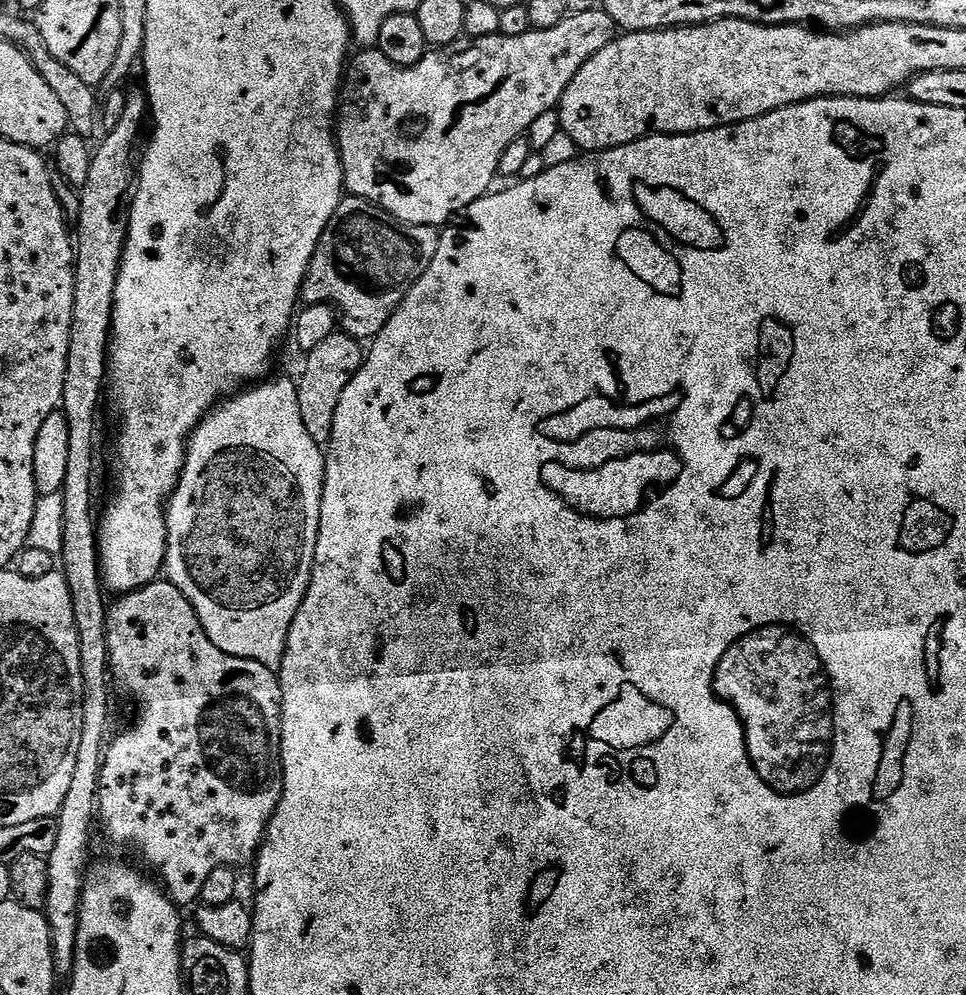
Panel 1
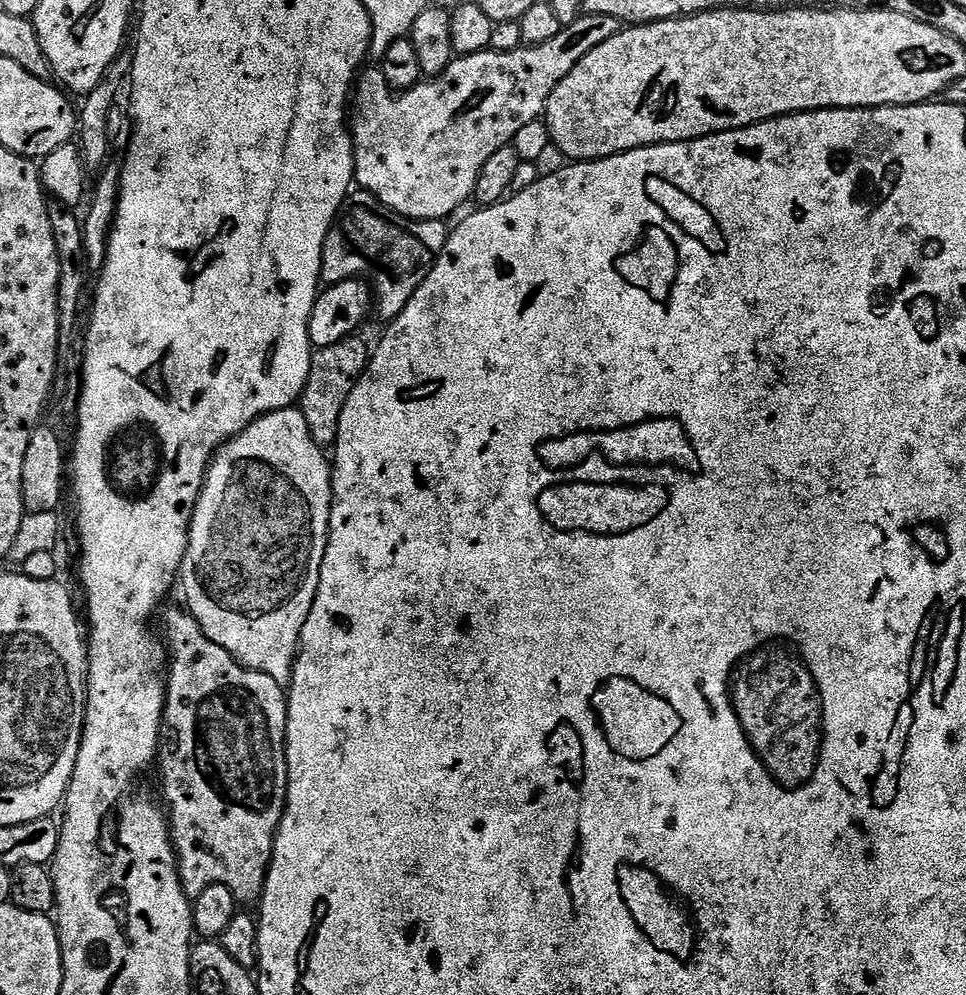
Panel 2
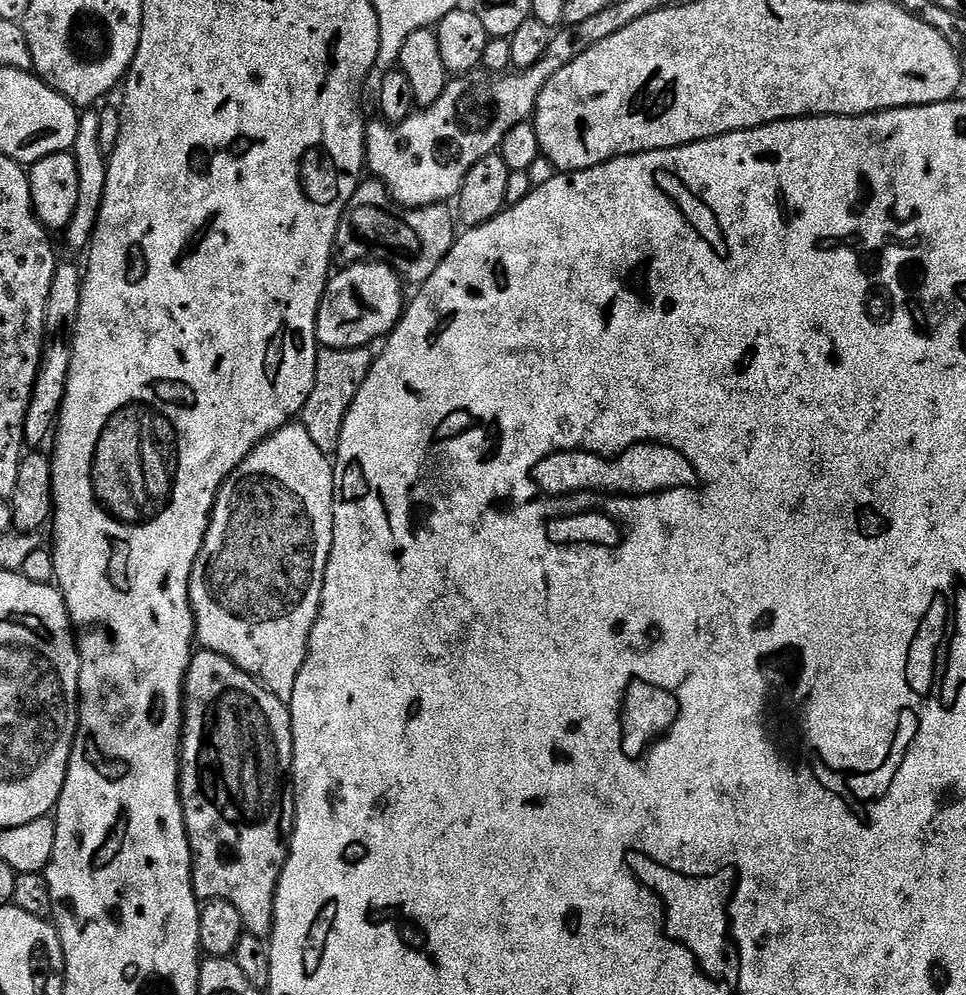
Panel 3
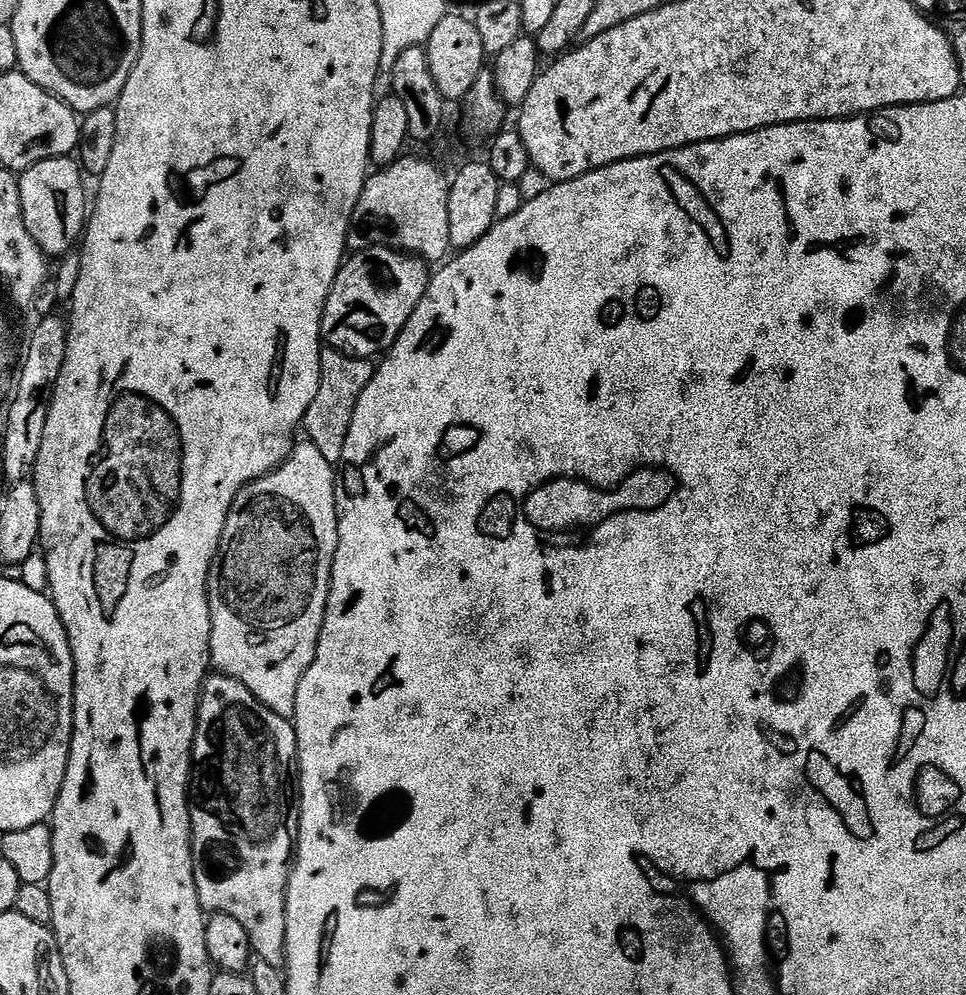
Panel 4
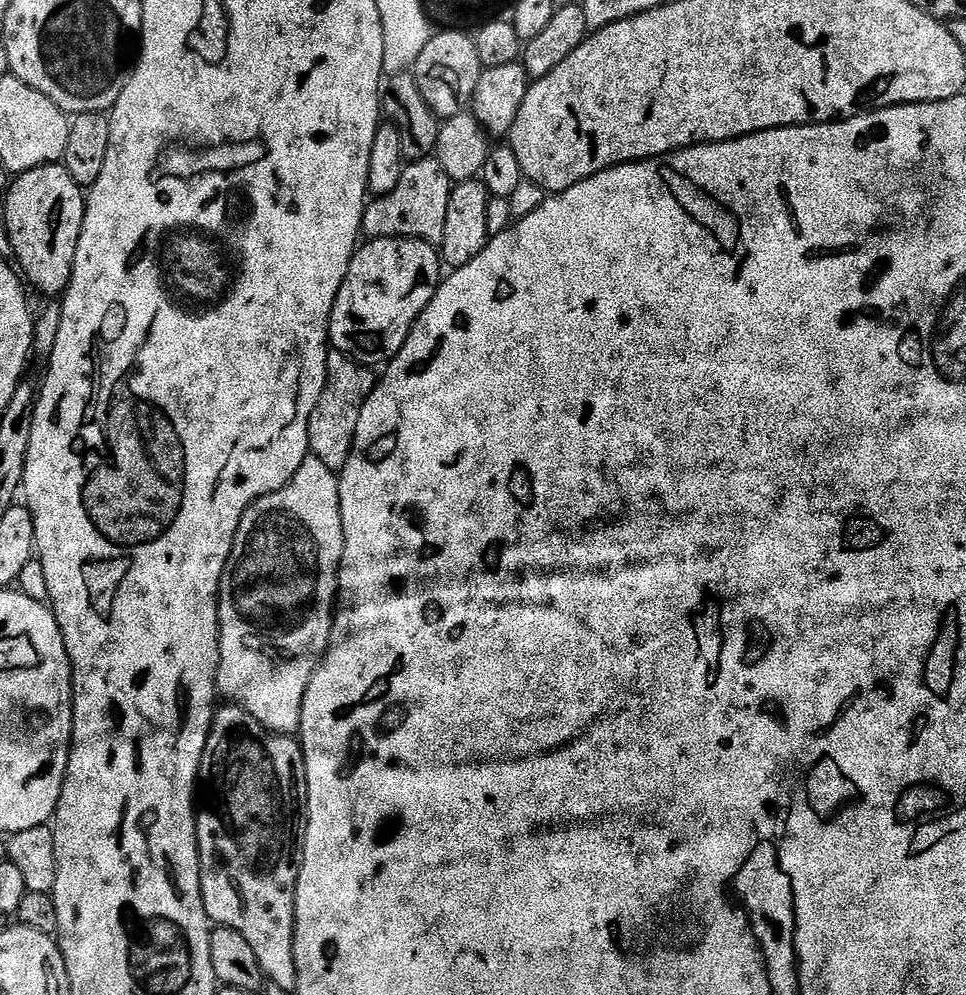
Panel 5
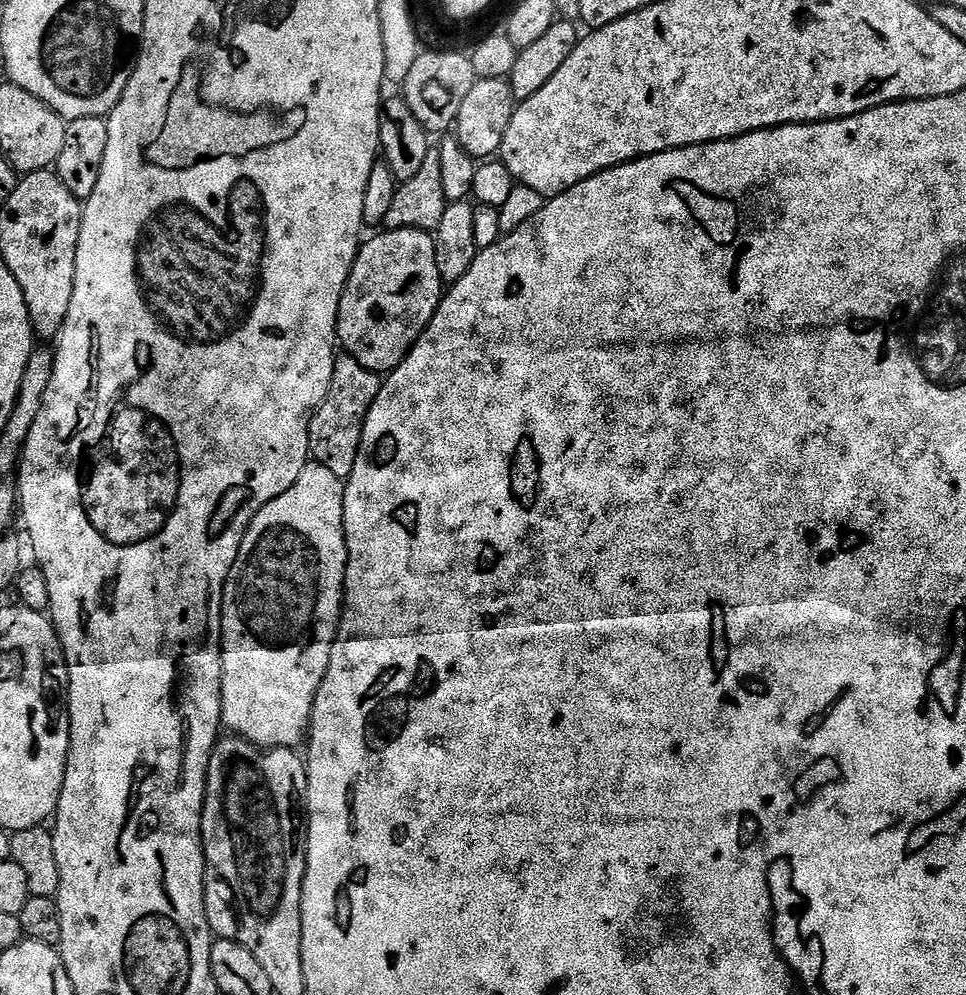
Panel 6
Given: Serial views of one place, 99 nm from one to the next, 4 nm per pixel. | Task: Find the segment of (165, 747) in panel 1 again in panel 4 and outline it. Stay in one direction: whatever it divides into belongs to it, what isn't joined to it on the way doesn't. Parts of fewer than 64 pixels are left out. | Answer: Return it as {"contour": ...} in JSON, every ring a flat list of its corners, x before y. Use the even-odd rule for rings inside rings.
{"contour":[[212,674,204,681,200,689,200,705,196,715,196,737,192,747,192,778,188,781,188,813,192,819,192,865,194,882,198,890,200,907,205,913,230,914,237,922,246,926,246,935,250,937,250,946,255,956,262,958,271,968,283,969,286,954,286,898,288,897,288,879,291,878,292,857,296,855,296,837,300,835,300,806,298,803,298,761,296,758,296,729,287,716,274,714,240,680,223,674]]}

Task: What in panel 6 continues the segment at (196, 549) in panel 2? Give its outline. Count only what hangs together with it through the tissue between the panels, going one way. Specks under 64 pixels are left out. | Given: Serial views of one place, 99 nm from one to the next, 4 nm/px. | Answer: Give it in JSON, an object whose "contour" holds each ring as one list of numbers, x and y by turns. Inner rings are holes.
{"contour":[[309,462,298,474,298,482,286,490,286,494,278,494,250,522,246,534,242,538,242,546,238,550,238,558,228,575,222,598,222,618,220,619,220,657,222,658,222,724,229,733,248,740,257,748,291,748,299,749,305,743,312,723,314,700,322,686,322,678,326,678,326,670,330,666,330,654,340,630,340,613,344,610,344,579,348,565,348,551,344,537,344,485,326,466]]}

